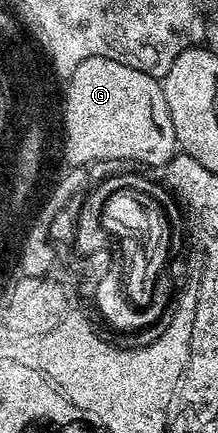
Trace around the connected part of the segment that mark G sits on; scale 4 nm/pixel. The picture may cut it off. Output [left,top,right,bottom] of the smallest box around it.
[66,58,179,168]

